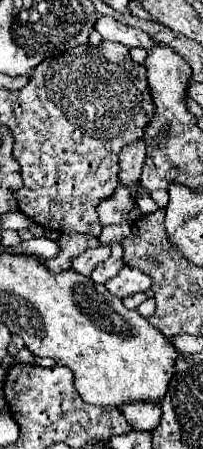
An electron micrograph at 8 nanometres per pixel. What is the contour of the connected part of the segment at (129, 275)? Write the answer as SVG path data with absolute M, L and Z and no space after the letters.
M123 267L115 277L111 277L111 281L105 283L107 289L115 295L115 297L127 297L131 293L141 293L147 291L151 285L151 277L145 275L143 271L131 269L131 267Z

